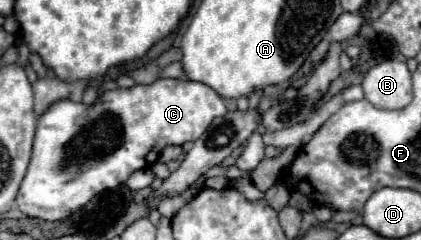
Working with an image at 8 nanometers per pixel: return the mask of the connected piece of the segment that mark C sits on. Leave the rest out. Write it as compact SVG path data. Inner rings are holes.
M160 78L148 86L132 86L132 88L116 88L106 90L94 104L82 104L74 100L56 100L50 104L42 116L38 116L38 128L32 146L32 158L28 172L22 180L22 186L16 196L18 208L30 216L40 220L64 220L76 208L82 208L104 190L114 190L116 186L124 184L126 178L136 172L152 166L160 150L170 144L182 146L184 142L198 140L206 128L212 124L214 118L224 116L226 104L220 94L216 94L210 86L192 82L192 80L174 80L174 78Z

